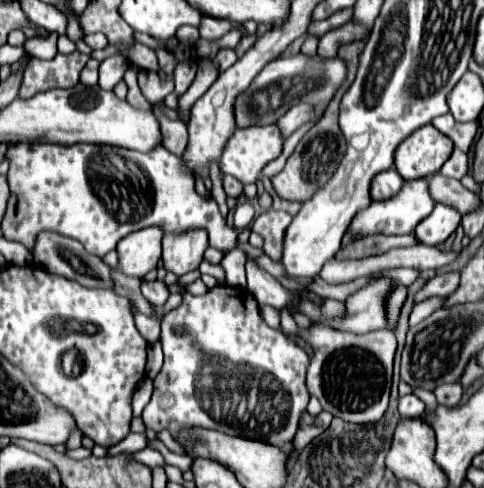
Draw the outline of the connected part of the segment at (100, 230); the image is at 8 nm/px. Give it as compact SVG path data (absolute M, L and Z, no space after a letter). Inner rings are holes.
M17 143L8 151L8 159L8 183L12 195L2 231L6 239L20 241L28 249L32 249L32 239L36 239L40 231L56 231L80 241L88 253L102 257L112 251L122 237L144 227L160 227L164 233L178 235L192 229L206 229L210 245L222 253L228 253L238 245L238 231L226 225L216 201L208 201L196 193L192 175L184 175L184 171L180 171L180 157L172 155L164 147L160 147L160 151L140 153L90 143L78 143L70 147L50 143Z

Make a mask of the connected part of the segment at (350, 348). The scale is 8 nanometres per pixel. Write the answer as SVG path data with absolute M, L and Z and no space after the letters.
M282 311L280 327L288 335L304 339L312 347L312 357L306 373L306 387L312 397L322 403L322 409L350 423L378 423L388 409L392 385L392 361L396 351L394 333L388 329L370 331L364 335L332 329L330 325L300 327L290 313Z

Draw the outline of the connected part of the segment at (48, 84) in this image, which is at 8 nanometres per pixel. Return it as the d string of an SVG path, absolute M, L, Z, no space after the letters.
M58 53L54 59L32 59L22 75L22 85L18 91L20 99L30 99L36 93L44 93L50 89L70 89L78 85L80 73L88 61L88 55L84 53L70 53L62 55Z

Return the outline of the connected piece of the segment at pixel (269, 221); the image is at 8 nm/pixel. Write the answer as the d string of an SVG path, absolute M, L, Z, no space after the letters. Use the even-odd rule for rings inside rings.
M266 211L252 223L252 231L262 235L262 239L264 239L264 247L262 247L264 253L268 257L272 257L274 261L280 259L284 231L290 221L292 221L292 217L284 211Z

